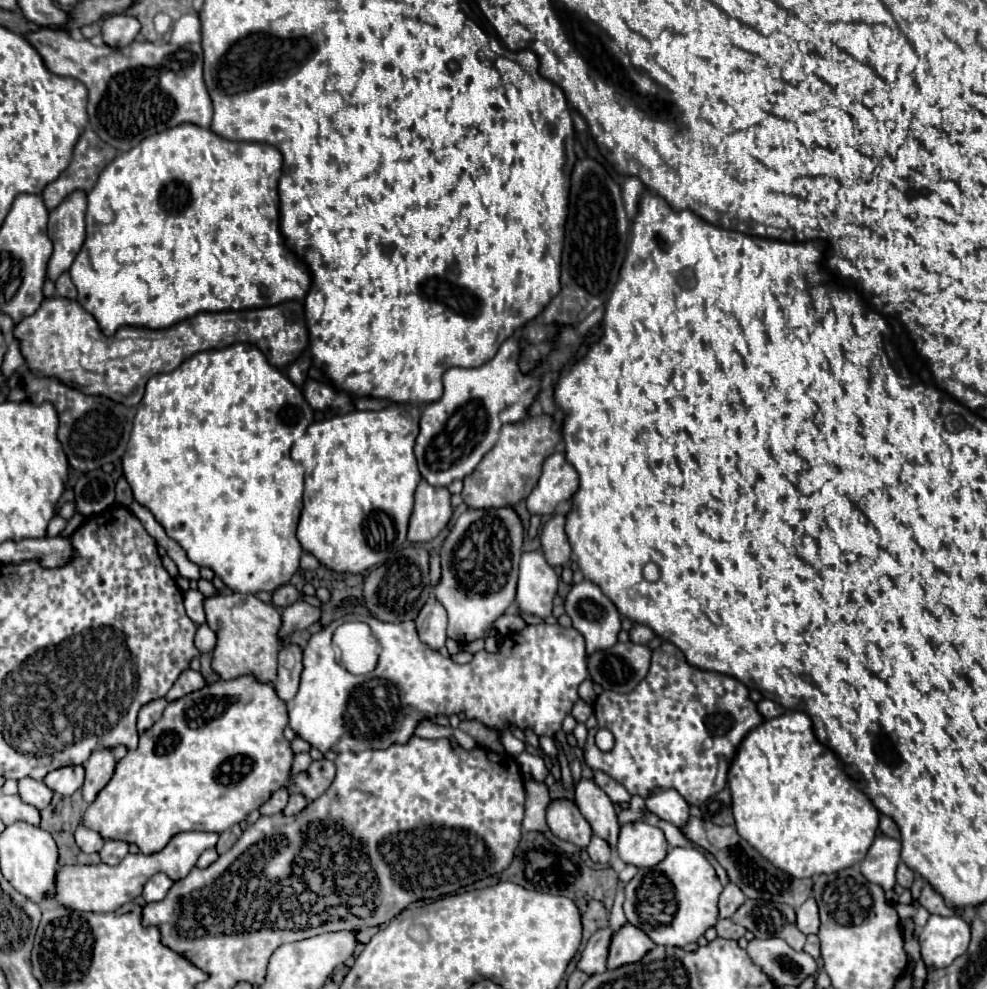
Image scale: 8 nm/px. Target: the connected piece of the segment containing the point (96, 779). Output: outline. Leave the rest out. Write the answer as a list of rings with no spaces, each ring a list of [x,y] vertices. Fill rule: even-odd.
[[[99,749],[95,751],[87,761],[85,761],[85,783],[81,787],[83,791],[83,799],[87,803],[91,803],[97,793],[109,783],[109,779],[113,777],[113,771],[115,771],[115,757],[109,749]]]

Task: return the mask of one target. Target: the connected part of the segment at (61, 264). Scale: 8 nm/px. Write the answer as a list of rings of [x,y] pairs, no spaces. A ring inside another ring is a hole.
[[[73,191],[69,197],[65,197],[65,201],[51,209],[49,213],[49,237],[53,241],[53,255],[49,259],[49,267],[47,267],[47,277],[51,281],[55,281],[63,271],[67,271],[75,259],[75,255],[79,253],[83,241],[85,241],[85,193],[83,191]]]

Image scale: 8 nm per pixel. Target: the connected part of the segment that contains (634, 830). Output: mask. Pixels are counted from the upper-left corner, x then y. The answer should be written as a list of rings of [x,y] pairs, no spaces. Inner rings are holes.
[[[645,821],[627,823],[621,827],[617,851],[619,857],[639,869],[651,869],[667,855],[669,843],[659,827]]]

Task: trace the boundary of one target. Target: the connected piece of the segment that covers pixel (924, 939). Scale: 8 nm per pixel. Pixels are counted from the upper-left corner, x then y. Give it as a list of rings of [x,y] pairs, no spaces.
[[[931,915],[925,927],[919,931],[923,963],[935,969],[951,965],[959,955],[967,951],[969,939],[971,929],[959,915]]]

